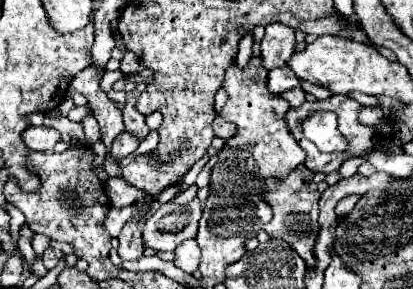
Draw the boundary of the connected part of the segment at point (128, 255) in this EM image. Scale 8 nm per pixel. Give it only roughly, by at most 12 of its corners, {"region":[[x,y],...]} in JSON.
{"region":[[134,217],[118,235],[118,255],[134,261],[144,253]]}

